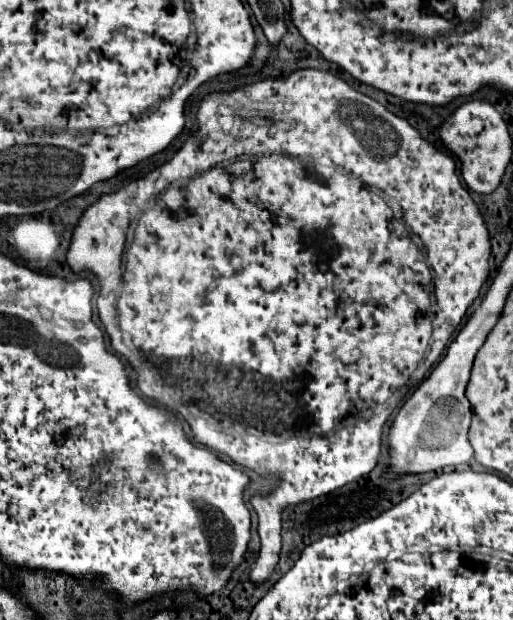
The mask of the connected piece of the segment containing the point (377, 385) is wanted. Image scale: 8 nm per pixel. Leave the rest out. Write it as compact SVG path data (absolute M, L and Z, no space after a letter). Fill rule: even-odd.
M305 68L295 70L295 72L291 72L289 76L265 78L265 80L259 80L259 82L255 82L255 84L249 84L249 86L243 86L243 88L235 88L235 90L231 90L231 92L211 92L211 94L207 94L207 96L201 100L201 104L199 104L197 124L199 124L199 130L197 130L197 132L195 132L195 134L193 134L193 136L183 144L181 150L175 152L175 156L173 156L167 164L163 164L163 166L151 170L147 176L143 176L143 178L139 178L139 180L135 180L135 182L129 182L127 186L123 186L121 190L117 190L117 192L113 192L113 194L103 194L103 196L101 196L93 206L89 206L89 208L83 212L83 216L79 218L79 222L77 222L77 226L73 228L73 234L71 234L71 244L69 244L69 252L67 252L67 266L69 266L71 272L75 272L75 274L79 274L79 272L83 270L83 272L91 272L91 274L97 276L99 286L101 286L101 294L99 294L99 302L97 302L97 308L99 308L99 320L101 320L103 326L107 328L107 334L109 334L109 338L111 338L111 346L113 346L113 350L115 350L117 354L123 354L125 358L129 358L129 362L135 366L133 370L137 372L137 388L141 390L143 396L147 396L147 398L159 402L161 406L165 406L165 408L177 412L179 416L183 416L183 420L189 424L189 428L191 428L193 438L195 438L197 444L201 444L201 446L205 446L205 448L211 448L211 450L215 450L215 452L221 452L221 454L225 454L227 458L231 458L237 466L243 466L243 468L247 468L247 470L253 470L253 472L257 472L257 474L261 474L261 476L269 476L269 474L279 476L279 484L277 484L273 490L269 490L267 494L257 494L257 496L251 498L251 506L255 508L255 512L257 512L257 516L259 516L259 536L261 536L261 552L259 552L259 560L257 560L255 566L253 566L251 582L253 582L253 584L261 584L261 582L265 582L265 580L269 578L269 574L273 572L273 568L275 568L275 564L277 564L279 550L281 550L281 534L279 534L279 532L281 532L281 512L283 512L287 506L303 504L303 502L309 502L309 500L313 500L313 498L325 496L325 494L331 494L331 492L335 492L337 488L341 488L341 486L345 486L345 484L349 484L349 482L359 480L361 476L369 474L369 472L375 468L375 464L377 464L377 460L379 460L379 456L381 456L381 434L383 434L383 426L385 426L385 422L389 420L389 414L391 414L391 412L389 412L389 410L383 410L381 414L373 414L371 420L365 418L365 416L369 416L369 410L375 412L375 408L379 408L379 406L387 406L387 400L391 400L391 396L393 396L395 392L399 392L401 396L404 396L406 392L409 392L411 386L417 386L419 382L421 383L425 379L426 374L431 367L436 364L439 358L441 358L441 354L443 354L443 350L445 350L445 346L447 346L451 334L453 334L453 332L457 330L457 326L461 324L461 320L463 320L467 308L469 308L469 306L473 304L473 300L479 296L479 290L481 290L481 286L485 284L485 280L487 280L487 276L489 276L491 240L489 240L489 228L487 228L487 222L485 222L485 218L483 218L483 214L481 214L477 202L475 202L475 200L471 198L471 194L463 188L463 184L461 184L461 180L459 180L459 176L457 176L455 160L453 160L449 154L437 150L433 144L429 144L429 142L427 142L427 140L425 140L425 138L423 138L423 136L421 136L421 134L419 134L419 132L417 132L409 122L407 122L407 120L395 116L393 112L389 112L387 108L383 108L379 102L375 102L375 100L371 100L369 96L361 94L359 90L355 90L353 86L349 86L343 78L339 78L339 76L335 76L335 74L329 74L329 72L323 72L323 70ZM235 116L263 116L263 118L271 120L273 124L277 124L277 122L295 122L297 128L292 129L292 142L280 141L279 136L276 135L277 132L274 133L273 130L272 132L269 132L267 129L267 136L265 137L269 140L269 150L267 153L263 153L258 150L258 145L261 145L260 140L255 140L255 142L249 140L246 141L245 138L236 140L233 135L234 133L232 133L234 126L233 122L231 122L231 118L235 118ZM341 166L347 168L353 176L351 176L347 170L343 170ZM187 168L191 168L191 172L199 172L199 168L207 168L207 172L201 172L199 176L193 176L193 178L191 178L191 176L175 176L175 172L187 172ZM381 190L383 190L387 196L391 196L393 200L397 200L397 204L399 204L401 208L395 208L395 212L393 212L391 206L385 202ZM151 198L155 198L155 202L153 202L153 206L151 206L149 210L145 210L143 216L139 218L139 224L137 224L135 234L133 234L133 242L131 242L129 248L127 248L127 254L125 254L125 274L123 274L123 292L119 294L121 256L123 256L125 240L127 240L125 232L127 232L131 220L133 220L133 218L139 214L139 210L143 208L143 204L149 202ZM411 230L413 230L413 232L423 240L423 248L427 248L427 264L431 264L431 268L425 264L423 250L415 244L415 240L413 240L413 232L411 232ZM203 252L207 254L207 258L201 256ZM431 270L435 272L435 286L433 286ZM121 330L123 330L125 334L131 336L133 346L123 344L123 332L121 332Z

